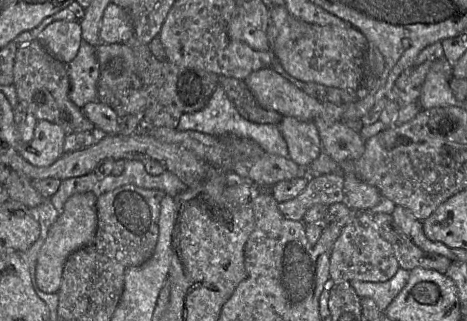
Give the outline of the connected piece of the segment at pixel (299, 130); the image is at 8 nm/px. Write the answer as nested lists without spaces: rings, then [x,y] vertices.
[[[282,117],[278,129],[287,144],[288,157],[301,168],[308,167],[321,153],[320,138],[313,121]]]

